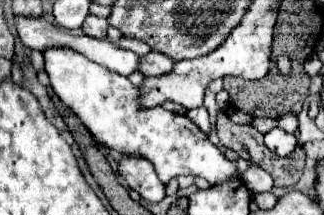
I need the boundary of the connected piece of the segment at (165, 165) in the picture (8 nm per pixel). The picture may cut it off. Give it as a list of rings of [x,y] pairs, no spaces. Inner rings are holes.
[[[46,49],[44,69],[54,93],[78,115],[98,145],[118,151],[120,155],[148,159],[164,185],[178,175],[200,175],[210,185],[238,175],[234,161],[228,161],[218,147],[210,143],[208,135],[186,115],[170,113],[160,107],[142,109],[140,91],[128,81],[128,77],[112,73],[72,49]]]

